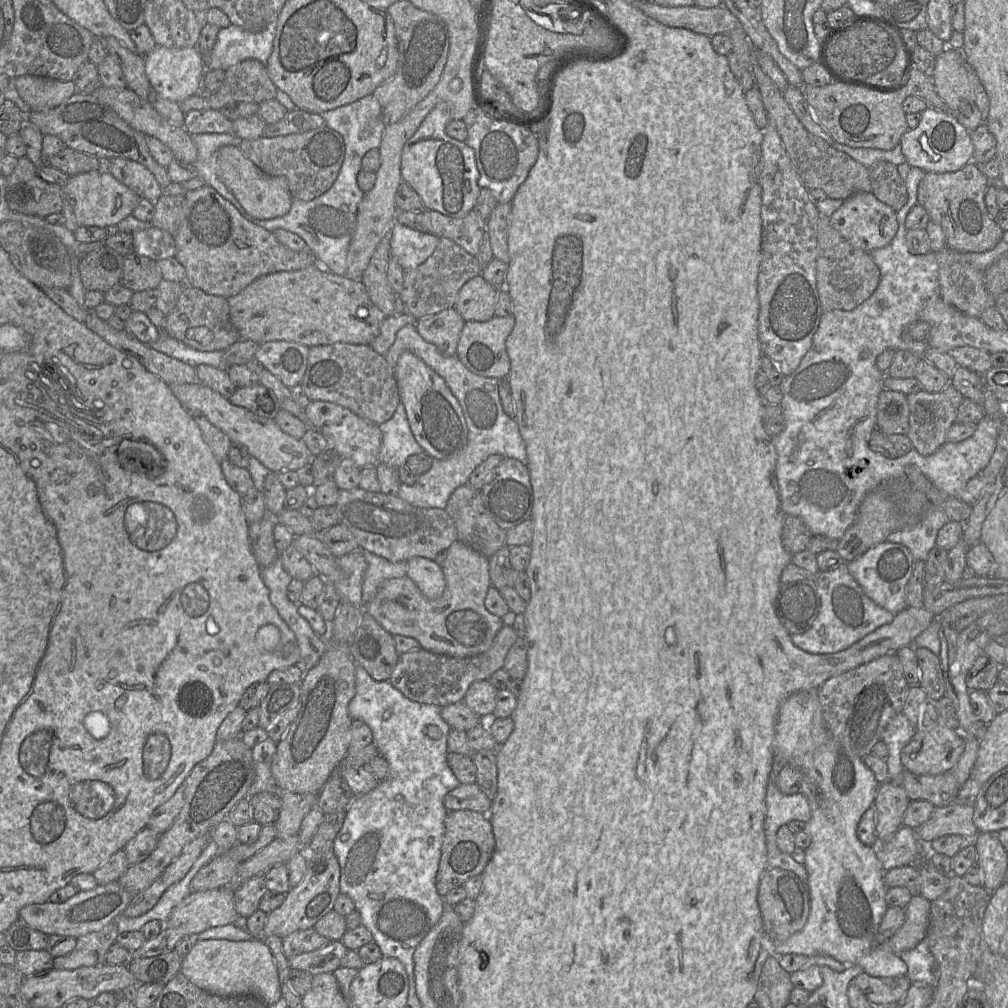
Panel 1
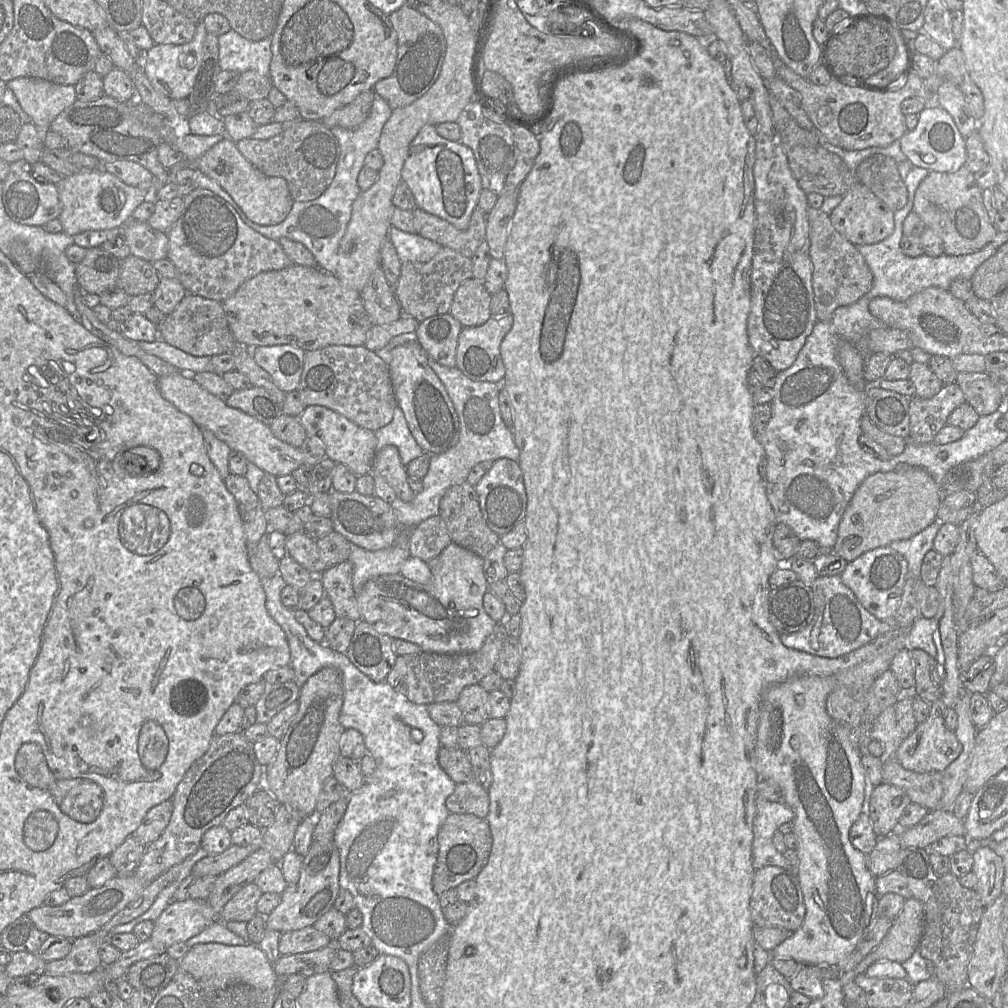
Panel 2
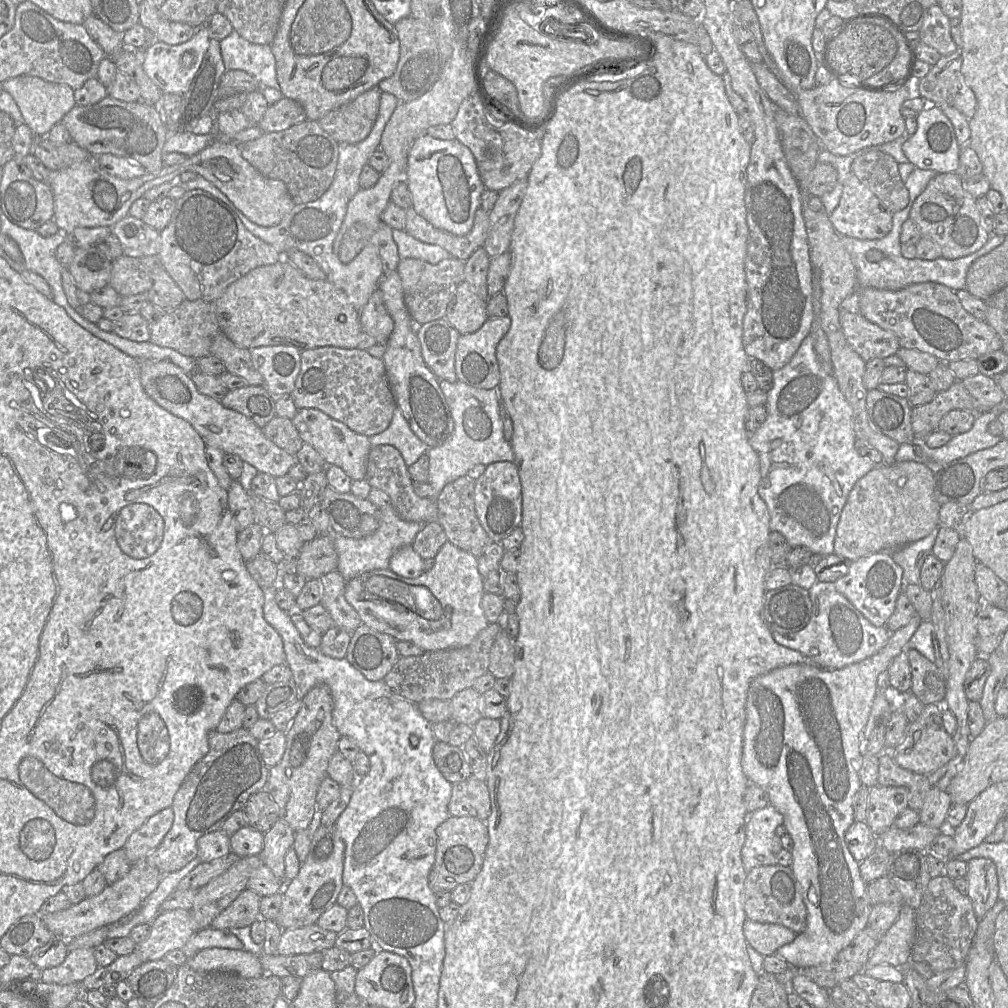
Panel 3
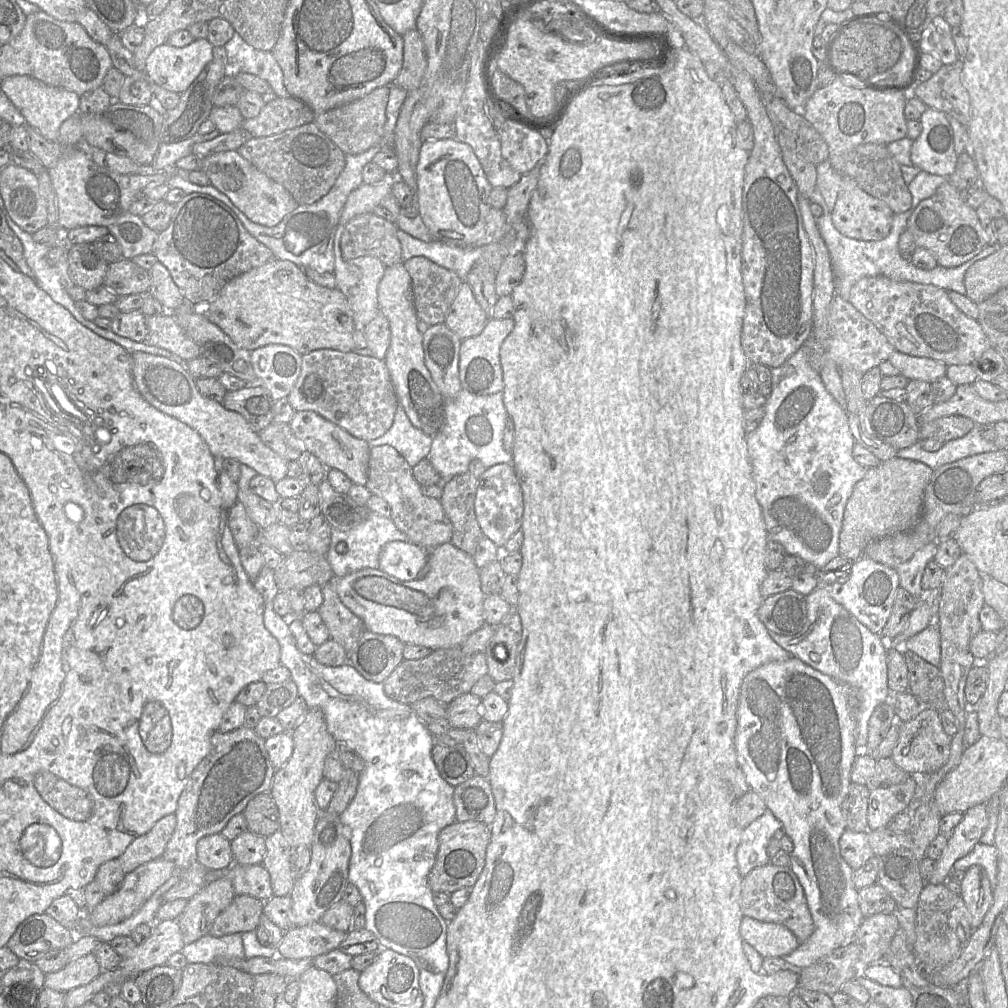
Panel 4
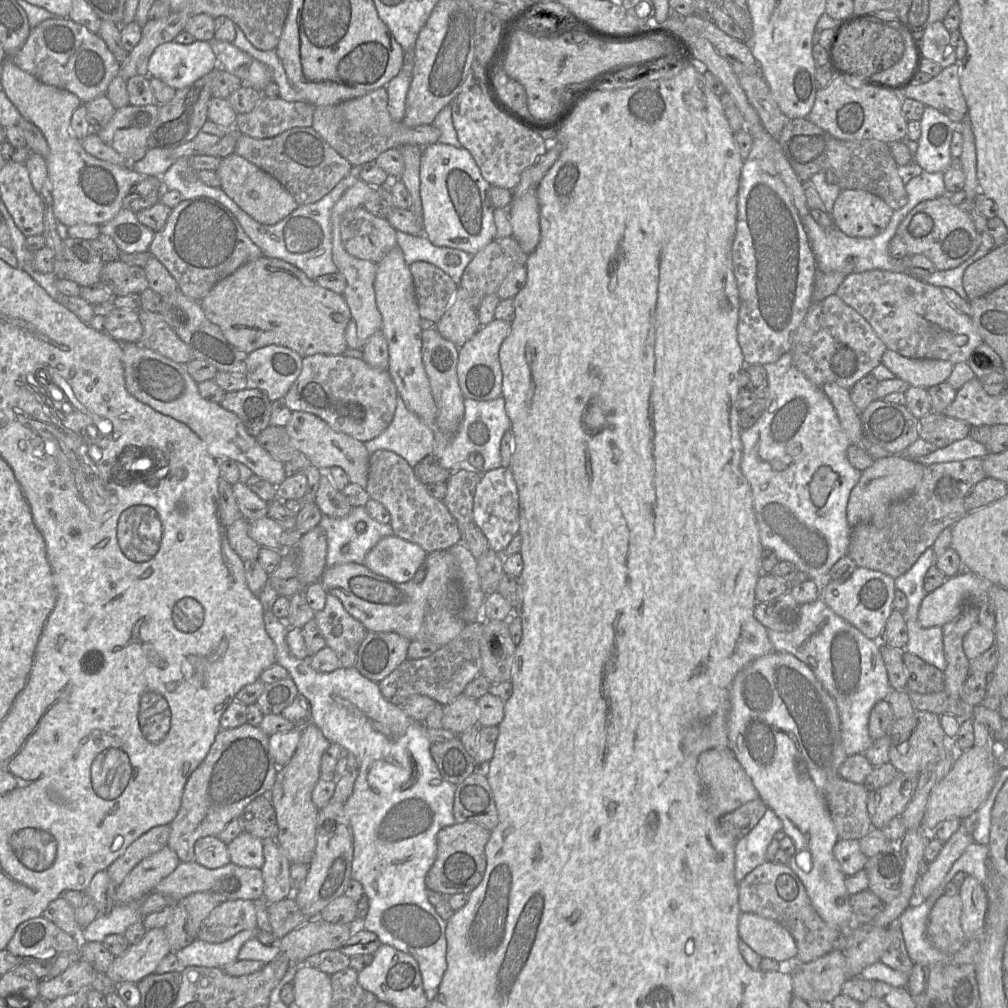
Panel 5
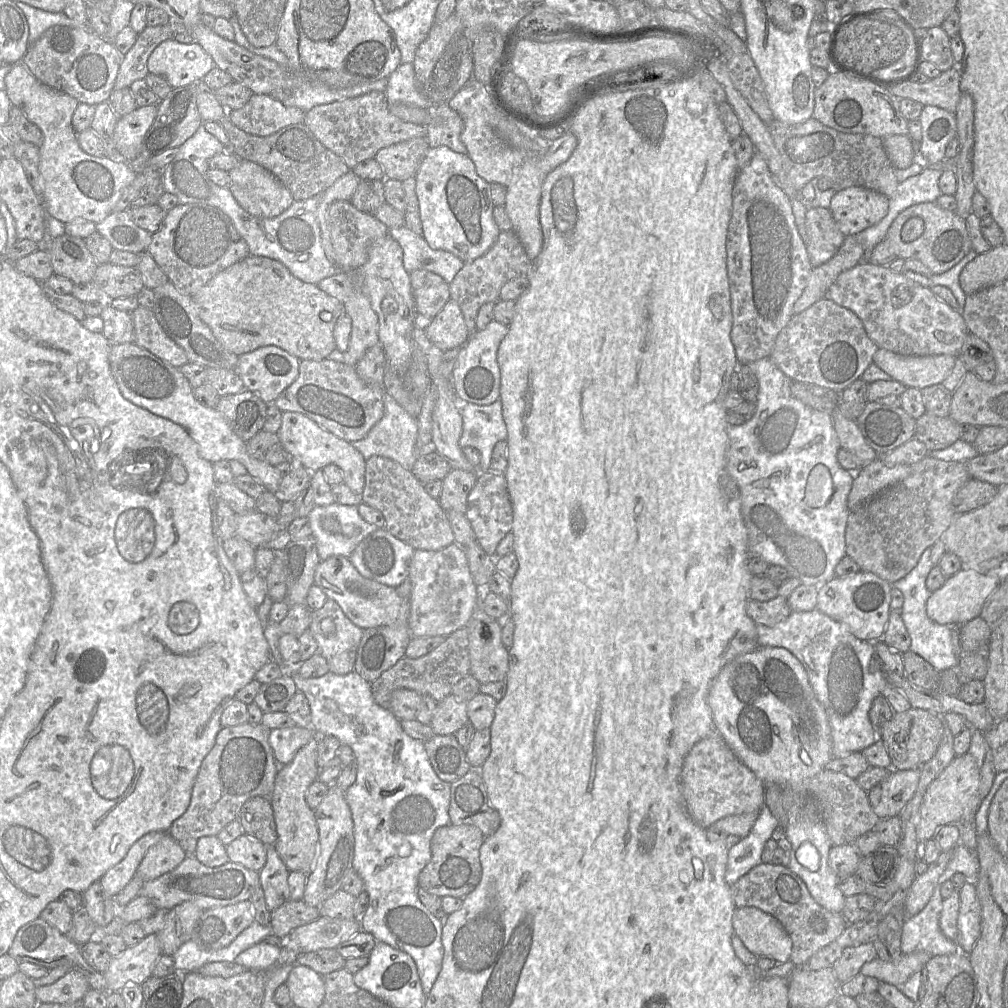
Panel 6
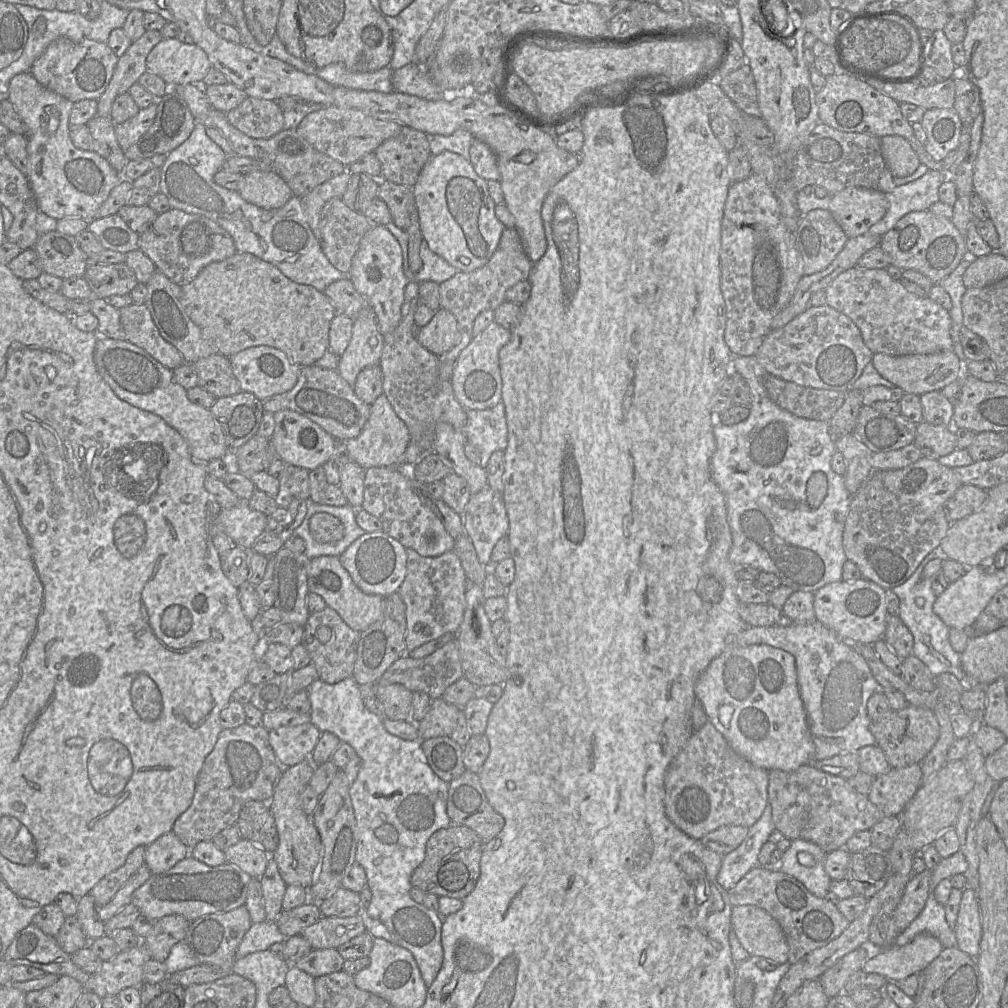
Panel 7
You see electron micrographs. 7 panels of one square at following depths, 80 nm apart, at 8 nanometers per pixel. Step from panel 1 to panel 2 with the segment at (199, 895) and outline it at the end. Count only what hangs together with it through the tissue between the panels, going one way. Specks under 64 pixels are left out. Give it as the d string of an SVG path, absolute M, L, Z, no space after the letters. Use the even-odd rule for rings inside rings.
M207 899L172 901L154 922L150 940L162 954L178 942L186 942L219 920Z

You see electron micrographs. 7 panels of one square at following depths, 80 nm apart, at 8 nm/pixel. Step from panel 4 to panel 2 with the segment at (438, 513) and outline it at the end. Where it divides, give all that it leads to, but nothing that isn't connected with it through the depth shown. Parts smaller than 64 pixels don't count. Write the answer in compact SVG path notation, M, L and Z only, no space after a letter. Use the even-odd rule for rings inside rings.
M387 445L375 453L371 473L383 477L404 502L411 502L417 494L408 485L406 466L402 464L395 446Z

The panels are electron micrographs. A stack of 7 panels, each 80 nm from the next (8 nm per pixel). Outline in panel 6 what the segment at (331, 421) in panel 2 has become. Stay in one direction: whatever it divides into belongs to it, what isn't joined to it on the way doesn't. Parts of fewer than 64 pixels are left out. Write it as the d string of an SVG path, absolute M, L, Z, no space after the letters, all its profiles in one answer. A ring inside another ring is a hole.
M283 412L281 427L276 433L283 448L296 465L310 472L323 470L327 465L338 466L343 473L344 484L362 496L365 486L366 459L352 445L320 427L315 421L298 412Z

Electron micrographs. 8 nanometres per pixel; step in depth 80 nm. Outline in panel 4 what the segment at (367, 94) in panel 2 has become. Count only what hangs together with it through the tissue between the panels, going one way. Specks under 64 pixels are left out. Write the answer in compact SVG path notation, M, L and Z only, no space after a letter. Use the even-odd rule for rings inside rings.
M382 86L356 101L315 114L313 122L345 155L361 154L382 143L388 97L389 86Z

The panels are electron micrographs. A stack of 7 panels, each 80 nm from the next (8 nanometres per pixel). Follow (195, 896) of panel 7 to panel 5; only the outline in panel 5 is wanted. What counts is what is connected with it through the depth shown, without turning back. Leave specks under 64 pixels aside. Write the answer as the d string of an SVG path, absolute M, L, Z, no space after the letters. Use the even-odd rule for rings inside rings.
M196 861L180 862L177 868L154 888L154 891L168 895L176 902L196 892L211 892L219 896L220 903L238 899L256 901L263 898L263 890L261 869L247 868L232 862L220 868L209 869Z

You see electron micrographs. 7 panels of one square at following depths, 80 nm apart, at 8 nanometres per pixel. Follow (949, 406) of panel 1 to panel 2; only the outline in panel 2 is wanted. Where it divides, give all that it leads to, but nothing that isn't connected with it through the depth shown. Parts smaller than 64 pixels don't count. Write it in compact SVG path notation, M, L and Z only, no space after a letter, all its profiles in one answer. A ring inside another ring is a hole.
M955 382L943 385L940 391L929 399L913 396L909 405L908 441L918 445L932 443L938 432L947 425L952 411L965 402L963 391Z

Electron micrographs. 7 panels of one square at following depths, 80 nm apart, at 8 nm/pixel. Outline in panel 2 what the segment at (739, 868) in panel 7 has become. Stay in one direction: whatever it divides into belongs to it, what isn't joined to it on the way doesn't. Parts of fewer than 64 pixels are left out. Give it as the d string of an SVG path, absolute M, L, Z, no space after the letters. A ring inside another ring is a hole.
M757 797L752 842L752 865L755 871L765 866L779 866L798 875L798 867L792 867L773 843L773 836L778 828L793 819L793 811L784 802Z

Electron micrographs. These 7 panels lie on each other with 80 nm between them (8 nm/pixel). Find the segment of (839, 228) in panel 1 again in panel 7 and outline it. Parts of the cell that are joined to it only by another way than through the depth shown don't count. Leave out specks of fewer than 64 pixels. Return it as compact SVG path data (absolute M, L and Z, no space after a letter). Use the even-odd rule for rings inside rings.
M847 187L834 194L829 203L829 211L848 238L867 233L888 208L885 193L862 187Z

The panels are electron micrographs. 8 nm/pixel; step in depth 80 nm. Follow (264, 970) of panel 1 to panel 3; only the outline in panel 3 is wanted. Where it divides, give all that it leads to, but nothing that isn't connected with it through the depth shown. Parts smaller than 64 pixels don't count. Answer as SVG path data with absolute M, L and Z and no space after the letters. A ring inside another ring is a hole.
M206 948L188 958L186 964L198 972L228 972L246 978L265 975L259 956L245 950Z

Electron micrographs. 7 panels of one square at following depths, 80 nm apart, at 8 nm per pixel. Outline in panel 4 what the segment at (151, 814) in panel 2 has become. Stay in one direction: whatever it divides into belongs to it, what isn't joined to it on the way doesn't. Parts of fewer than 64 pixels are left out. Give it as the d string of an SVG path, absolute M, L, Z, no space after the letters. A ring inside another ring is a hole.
M169 814L158 820L144 835L134 839L118 858L123 872L130 873L138 866L162 857L176 826L176 815Z

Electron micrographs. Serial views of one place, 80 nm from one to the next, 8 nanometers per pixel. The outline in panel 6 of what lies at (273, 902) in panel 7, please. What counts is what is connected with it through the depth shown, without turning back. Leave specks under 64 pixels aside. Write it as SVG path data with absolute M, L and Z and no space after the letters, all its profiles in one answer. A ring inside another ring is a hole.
M267 846L267 860L259 872L260 885L270 912L289 900L288 876L290 871L281 860L275 846Z

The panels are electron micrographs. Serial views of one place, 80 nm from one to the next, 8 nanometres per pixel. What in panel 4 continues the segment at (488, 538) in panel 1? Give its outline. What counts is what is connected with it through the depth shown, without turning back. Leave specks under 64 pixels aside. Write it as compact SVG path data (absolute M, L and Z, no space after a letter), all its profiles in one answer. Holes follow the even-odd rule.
M465 472L442 483L440 503L452 524L452 543L473 556L479 540L484 536L476 519L474 500L478 477Z

